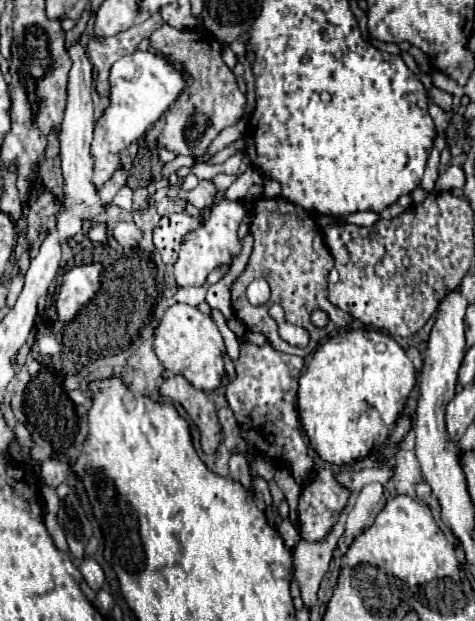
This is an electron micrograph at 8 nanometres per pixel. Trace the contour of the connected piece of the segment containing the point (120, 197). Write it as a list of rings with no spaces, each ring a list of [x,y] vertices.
[[[127,185],[123,186],[113,199],[113,205],[124,208],[128,211],[134,211],[132,208],[132,202],[126,201],[126,194],[133,194],[133,190]]]

